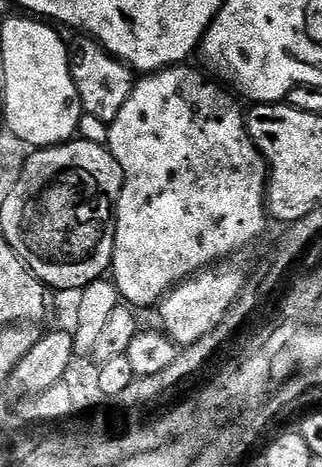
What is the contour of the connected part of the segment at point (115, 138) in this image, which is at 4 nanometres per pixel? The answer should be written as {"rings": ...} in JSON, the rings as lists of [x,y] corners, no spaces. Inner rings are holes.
{"rings":[[[192,65],[163,67],[160,71],[137,78],[126,105],[122,105],[118,117],[114,117],[114,121],[109,126],[106,146],[113,157],[124,166],[124,184],[116,202],[116,232],[114,233],[110,278],[120,290],[121,300],[133,308],[141,309],[140,307],[148,307],[151,303],[152,306],[159,304],[173,287],[177,287],[185,279],[227,260],[224,259],[227,255],[232,255],[235,251],[242,250],[247,243],[254,242],[263,233],[264,226],[270,223],[270,216],[266,210],[268,164],[264,162],[264,155],[256,148],[248,132],[245,108],[240,108],[236,104],[237,96],[231,90],[228,91],[223,91],[218,84],[211,83],[202,72],[195,71]]]}

